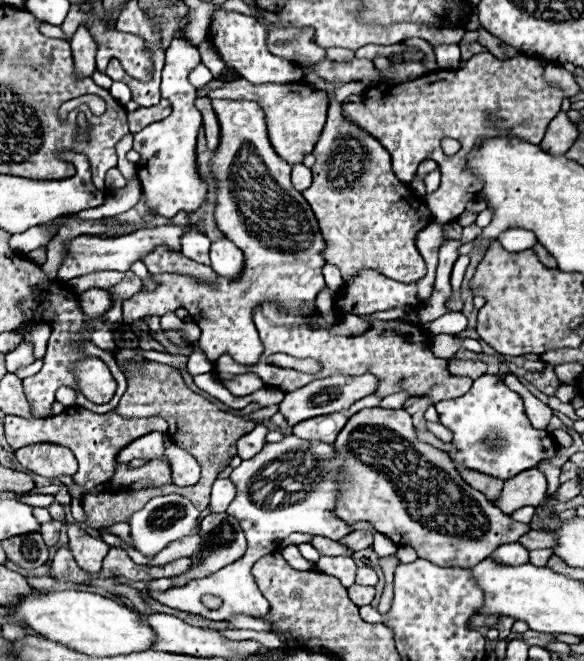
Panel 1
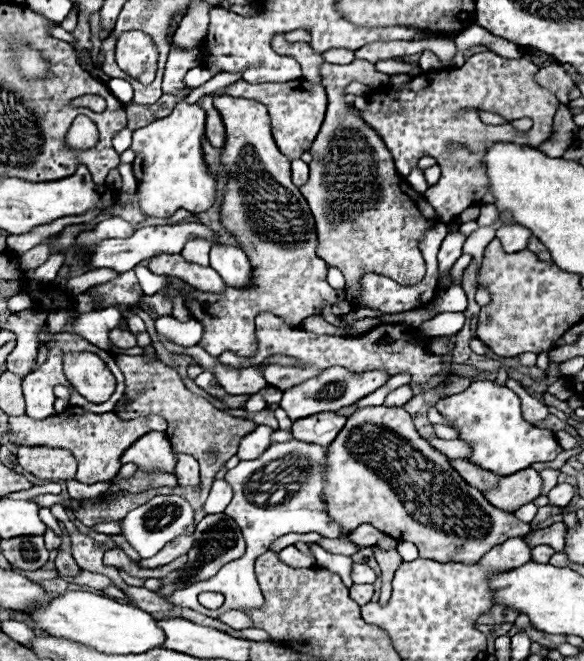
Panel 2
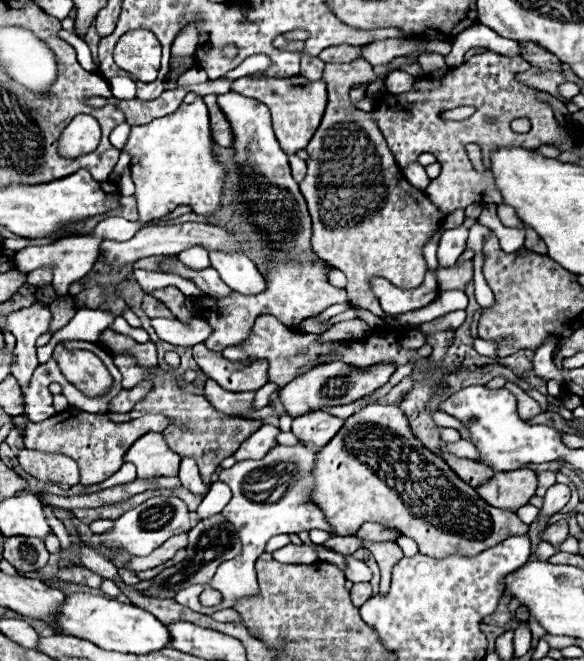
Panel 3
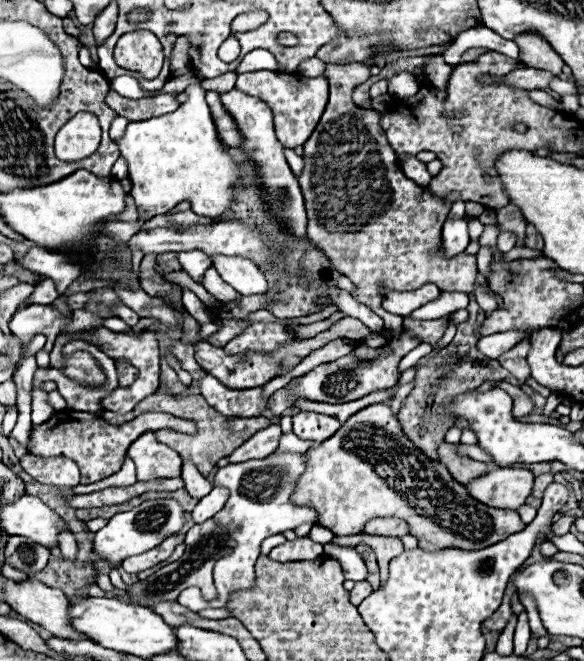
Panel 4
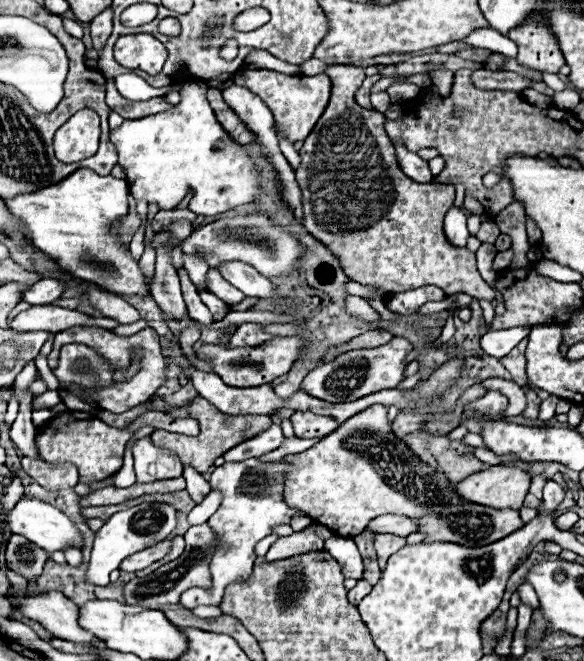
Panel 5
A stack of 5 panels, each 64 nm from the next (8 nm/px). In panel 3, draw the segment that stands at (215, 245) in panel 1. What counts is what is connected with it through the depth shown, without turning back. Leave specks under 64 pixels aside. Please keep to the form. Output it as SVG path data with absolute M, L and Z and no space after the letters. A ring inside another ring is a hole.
M212 252L210 264L222 276L222 280L240 294L260 294L266 290L266 280L256 268L256 264L240 252Z

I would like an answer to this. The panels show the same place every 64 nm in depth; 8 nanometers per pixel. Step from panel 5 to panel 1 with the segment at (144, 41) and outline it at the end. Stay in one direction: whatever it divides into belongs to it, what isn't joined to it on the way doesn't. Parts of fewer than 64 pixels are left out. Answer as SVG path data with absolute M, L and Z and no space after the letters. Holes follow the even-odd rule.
M72 4L72 6L70 6L70 12L68 12L68 16L66 16L66 20L62 22L60 28L64 30L66 38L72 38L72 34L76 32L78 26L86 26L86 28L90 30L90 34L94 36L94 40L98 42L96 68L98 68L100 72L104 72L104 68L108 66L108 60L110 60L110 58L118 58L128 76L132 76L132 78L136 78L136 80L140 80L140 82L152 80L152 72L154 72L154 70L152 70L152 68L154 68L154 66L152 66L152 54L150 54L150 50L146 48L145 42L140 36L118 32L118 30L114 30L114 28L108 24L108 20L96 20L96 18L90 16L88 12L82 12L80 6Z

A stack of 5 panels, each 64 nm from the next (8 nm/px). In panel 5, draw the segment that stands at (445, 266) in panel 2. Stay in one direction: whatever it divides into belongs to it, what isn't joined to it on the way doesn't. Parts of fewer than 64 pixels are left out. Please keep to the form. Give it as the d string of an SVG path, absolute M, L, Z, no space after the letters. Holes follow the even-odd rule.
M452 206L446 216L444 216L444 232L450 240L450 244L456 244L456 246L466 246L466 240L470 236L468 228L466 228L466 214Z

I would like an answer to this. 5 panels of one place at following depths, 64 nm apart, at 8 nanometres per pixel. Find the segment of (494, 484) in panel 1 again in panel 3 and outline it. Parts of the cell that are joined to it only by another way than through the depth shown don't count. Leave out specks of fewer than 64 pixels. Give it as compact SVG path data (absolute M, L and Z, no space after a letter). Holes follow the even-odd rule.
M444 452L442 458L456 472L456 476L464 480L468 486L484 484L484 480L490 480L494 476L494 470L482 462L472 462L468 458L456 458L450 452Z

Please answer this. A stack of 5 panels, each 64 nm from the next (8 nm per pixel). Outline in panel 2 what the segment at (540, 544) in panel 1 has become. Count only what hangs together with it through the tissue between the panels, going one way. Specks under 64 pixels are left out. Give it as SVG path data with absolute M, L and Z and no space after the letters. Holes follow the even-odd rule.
M556 522L552 526L548 526L548 528L530 532L528 536L524 536L524 540L530 544L530 548L540 546L540 544L548 544L556 552L562 552L562 548L564 548L564 536L566 536L566 524L564 522Z

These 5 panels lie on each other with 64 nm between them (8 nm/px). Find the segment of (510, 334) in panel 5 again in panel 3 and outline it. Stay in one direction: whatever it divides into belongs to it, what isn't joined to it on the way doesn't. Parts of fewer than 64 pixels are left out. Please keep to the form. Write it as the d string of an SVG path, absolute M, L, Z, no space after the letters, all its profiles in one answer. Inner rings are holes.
M482 338L474 340L474 350L482 356L496 358L496 348L498 348L498 342L494 342L494 340L482 340Z

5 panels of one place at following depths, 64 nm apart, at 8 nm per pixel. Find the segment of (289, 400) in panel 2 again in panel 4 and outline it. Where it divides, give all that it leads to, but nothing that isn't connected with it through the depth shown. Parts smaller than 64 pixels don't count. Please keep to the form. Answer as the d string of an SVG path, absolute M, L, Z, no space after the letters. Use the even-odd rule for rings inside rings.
M402 334L402 336L392 338L388 342L390 352L382 352L374 360L358 360L356 356L348 354L348 356L342 356L342 358L338 358L334 362L320 364L312 372L308 372L306 376L300 378L300 382L294 386L292 394L294 394L294 398L308 398L308 400L314 400L314 402L344 404L344 402L352 402L352 400L358 400L362 396L368 396L368 394L372 394L376 390L394 388L398 384L398 378L400 378L398 362L402 360L404 354L414 350L418 344L420 344L418 338Z

